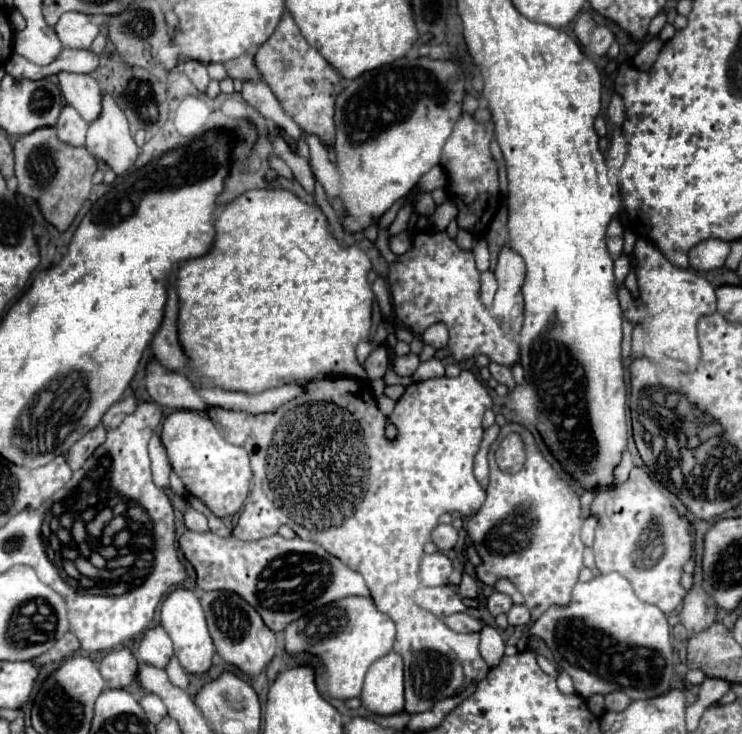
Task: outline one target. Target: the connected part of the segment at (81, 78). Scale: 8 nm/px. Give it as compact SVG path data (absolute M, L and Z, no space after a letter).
M57 73L65 103L75 107L79 115L89 123L101 111L101 85L91 75Z

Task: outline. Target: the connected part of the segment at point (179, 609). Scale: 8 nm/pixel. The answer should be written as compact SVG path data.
M185 587L173 589L165 597L165 601L161 603L161 625L169 633L169 637L173 641L173 647L175 647L175 655L177 655L177 659L179 659L179 663L185 671L201 675L211 667L211 657L215 653L215 647L213 647L211 635L207 631L203 607L201 607L195 591L185 589Z

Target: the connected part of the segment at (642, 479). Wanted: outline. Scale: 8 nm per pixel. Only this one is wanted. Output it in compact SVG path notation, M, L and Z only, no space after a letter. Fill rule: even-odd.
M633 467L625 483L597 493L591 505L591 517L599 523L593 543L599 573L621 573L631 581L641 601L657 605L663 613L673 613L687 595L681 587L681 575L693 555L693 537L689 521L677 513L653 477L645 469Z

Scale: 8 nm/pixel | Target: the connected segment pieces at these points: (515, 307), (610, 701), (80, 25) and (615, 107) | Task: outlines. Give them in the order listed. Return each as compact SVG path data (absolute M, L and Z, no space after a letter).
M503 247L495 267L499 289L495 293L491 313L501 321L501 325L511 329L513 337L519 335L519 329L523 325L521 285L525 281L525 273L527 269L523 265L523 257L519 257L519 253L515 253L511 247Z
M615 691L615 693L605 695L605 707L607 707L607 711L623 711L629 703L631 703L631 699L623 691Z
M63 13L55 25L55 31L63 43L63 47L71 49L87 49L99 33L99 25L91 21L85 13Z
M613 95L611 97L611 103L609 103L609 119L611 119L611 123L613 125L623 125L623 121L625 121L625 107L623 107L623 99L621 99L621 95Z

